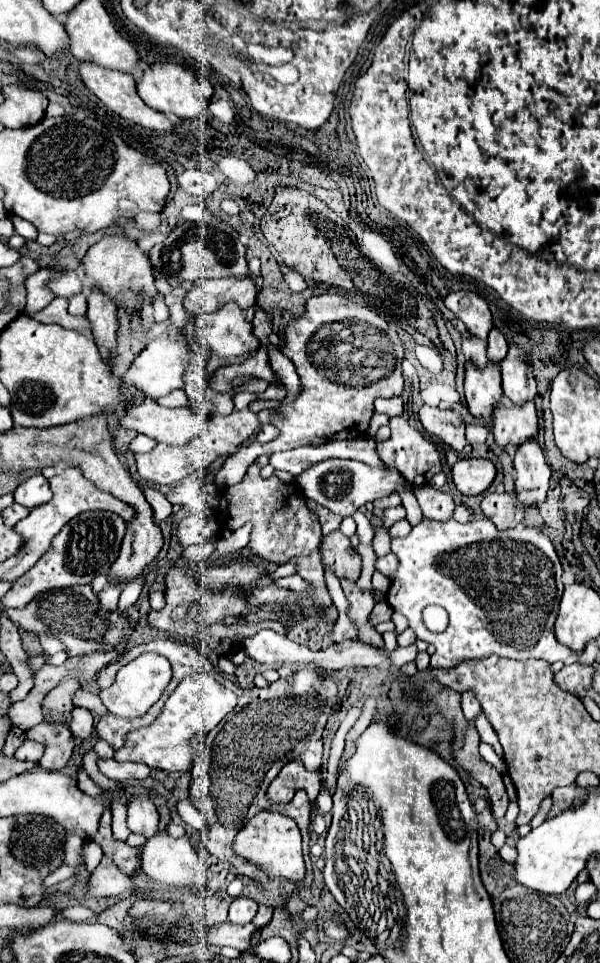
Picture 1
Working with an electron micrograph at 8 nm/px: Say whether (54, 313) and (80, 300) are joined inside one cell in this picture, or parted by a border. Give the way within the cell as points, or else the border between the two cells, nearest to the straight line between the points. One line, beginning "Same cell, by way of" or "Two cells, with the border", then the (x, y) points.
Two cells, with the border (68, 300), (68, 313), (80, 317), (85, 316)

